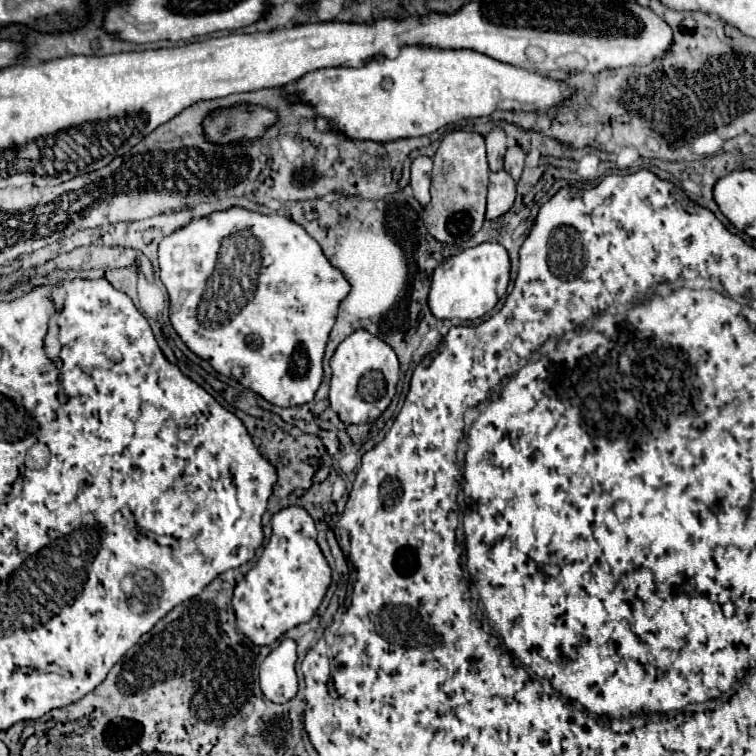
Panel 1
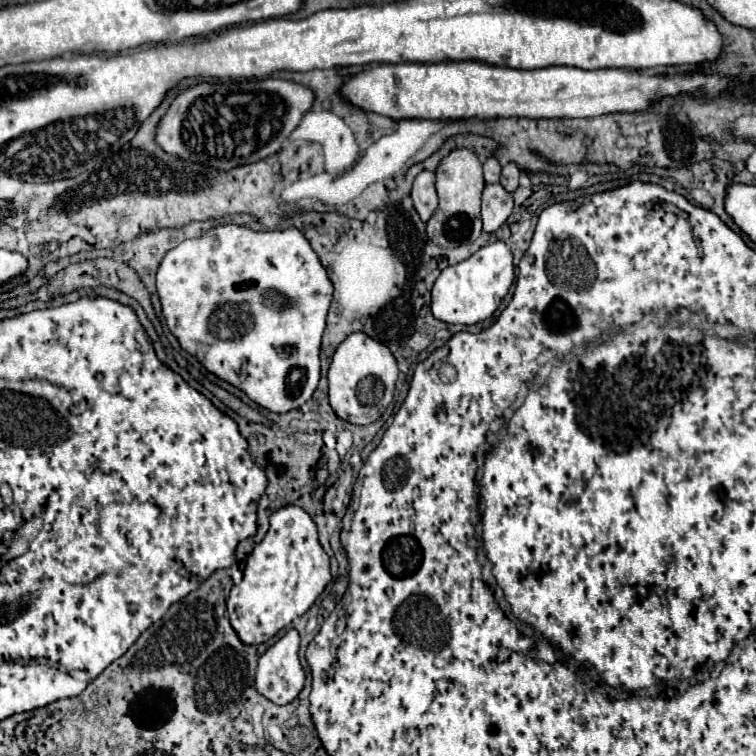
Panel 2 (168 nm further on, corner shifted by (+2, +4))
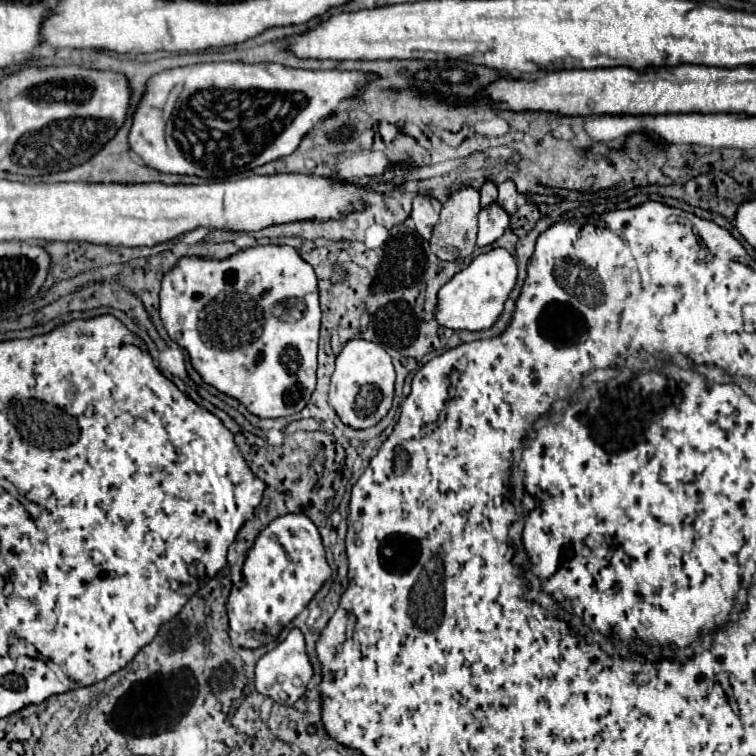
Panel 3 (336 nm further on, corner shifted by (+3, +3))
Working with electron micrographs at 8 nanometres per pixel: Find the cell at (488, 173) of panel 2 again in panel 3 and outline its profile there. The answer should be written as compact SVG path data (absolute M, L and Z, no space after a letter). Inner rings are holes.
M485 180L481 186L481 206L489 206L497 200L497 184L493 180Z

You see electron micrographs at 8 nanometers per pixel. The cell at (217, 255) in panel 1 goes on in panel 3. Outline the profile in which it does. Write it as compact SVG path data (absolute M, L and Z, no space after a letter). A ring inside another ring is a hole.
M253 246L223 260L183 256L165 272L159 298L169 338L187 350L193 368L207 384L237 398L261 418L291 416L305 408L315 390L321 306L315 270L293 246ZM275 304L283 304L283 318L275 316Z

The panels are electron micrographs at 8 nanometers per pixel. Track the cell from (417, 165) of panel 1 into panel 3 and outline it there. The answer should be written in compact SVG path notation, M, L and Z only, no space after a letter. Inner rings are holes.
M417 194L415 196L411 218L415 222L415 230L425 240L429 240L431 228L439 222L439 212L441 212L441 202L435 196L429 196L429 194Z

